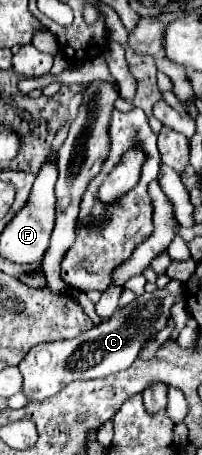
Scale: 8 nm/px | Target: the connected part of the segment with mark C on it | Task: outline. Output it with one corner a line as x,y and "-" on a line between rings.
170,281
164,289
142,293
126,307
118,307
112,317
104,319
100,325
78,335
76,339
52,341
32,347
18,363
24,379
24,393
32,401
42,401
76,379
98,379
128,369
136,361
144,341
154,331
162,331
168,325
170,307
180,299
184,299
184,285
180,281

